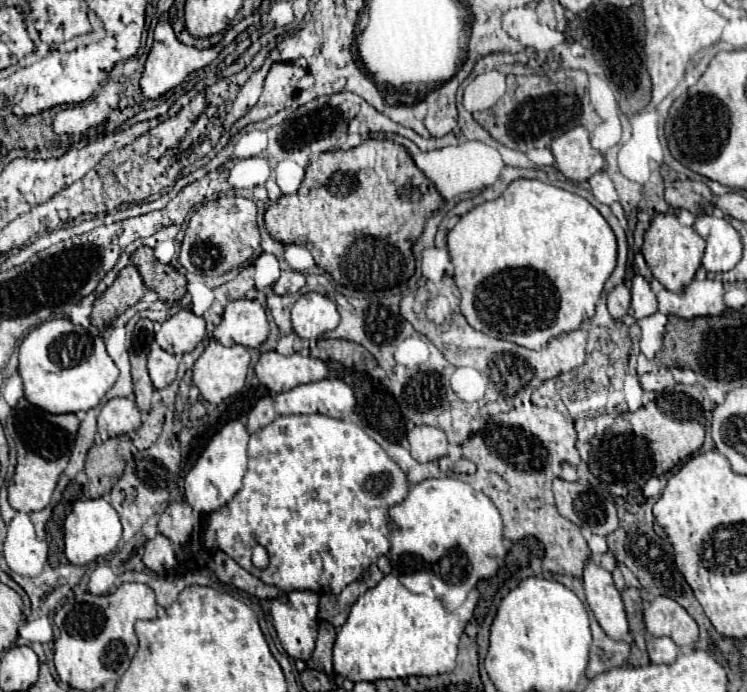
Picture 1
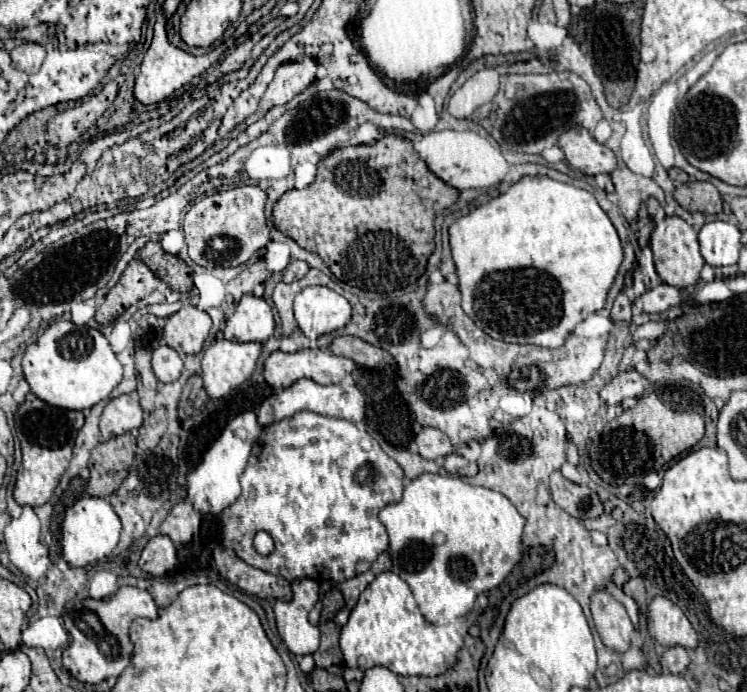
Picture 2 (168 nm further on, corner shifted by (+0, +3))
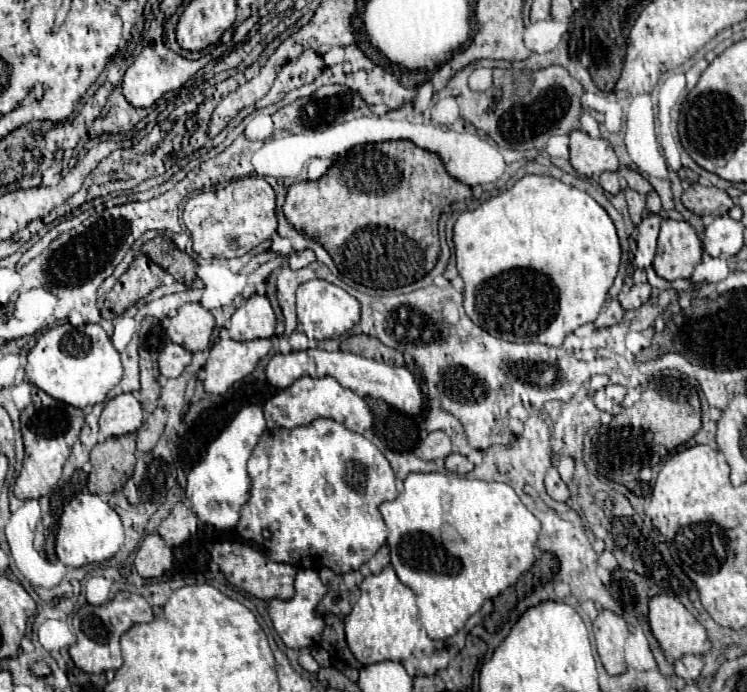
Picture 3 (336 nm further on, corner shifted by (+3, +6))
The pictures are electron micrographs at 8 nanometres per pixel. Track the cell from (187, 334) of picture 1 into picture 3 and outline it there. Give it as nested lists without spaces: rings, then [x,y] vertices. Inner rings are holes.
[[[183,304],[177,316],[169,320],[165,329],[166,337],[191,352],[203,352],[205,348],[209,348],[213,326],[213,314],[201,304]]]

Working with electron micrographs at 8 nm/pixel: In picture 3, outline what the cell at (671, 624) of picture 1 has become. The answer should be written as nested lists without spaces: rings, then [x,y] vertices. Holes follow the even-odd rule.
[[[653,596],[649,600],[649,622],[651,622],[651,632],[657,638],[665,658],[669,662],[675,662],[679,658],[683,658],[685,654],[695,654],[695,656],[703,656],[705,652],[711,650],[709,638],[707,638],[707,630],[695,620],[695,616],[673,596]]]

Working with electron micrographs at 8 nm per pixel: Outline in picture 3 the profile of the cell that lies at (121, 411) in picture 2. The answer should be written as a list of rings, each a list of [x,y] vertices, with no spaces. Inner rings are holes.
[[[119,394],[107,402],[99,418],[103,438],[137,432],[143,422],[143,408],[133,394]]]

